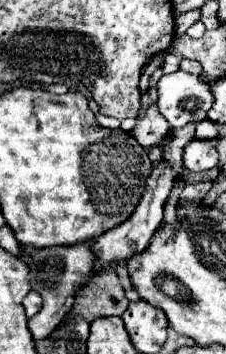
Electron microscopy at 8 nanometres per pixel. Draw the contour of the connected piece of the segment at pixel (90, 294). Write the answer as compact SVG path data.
M101 270L97 276L91 278L89 286L75 296L75 306L69 314L81 314L89 322L103 316L121 316L129 300L119 284L115 270Z

